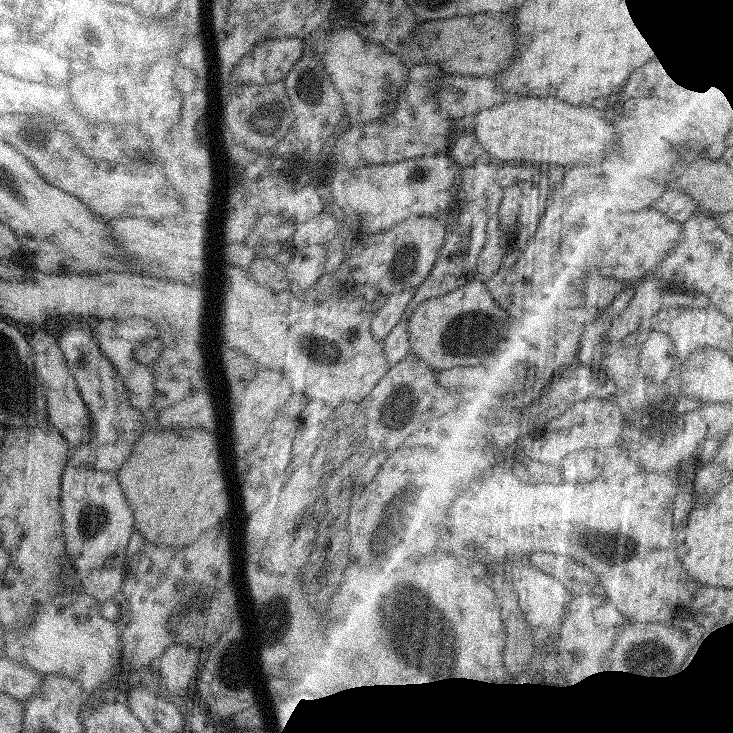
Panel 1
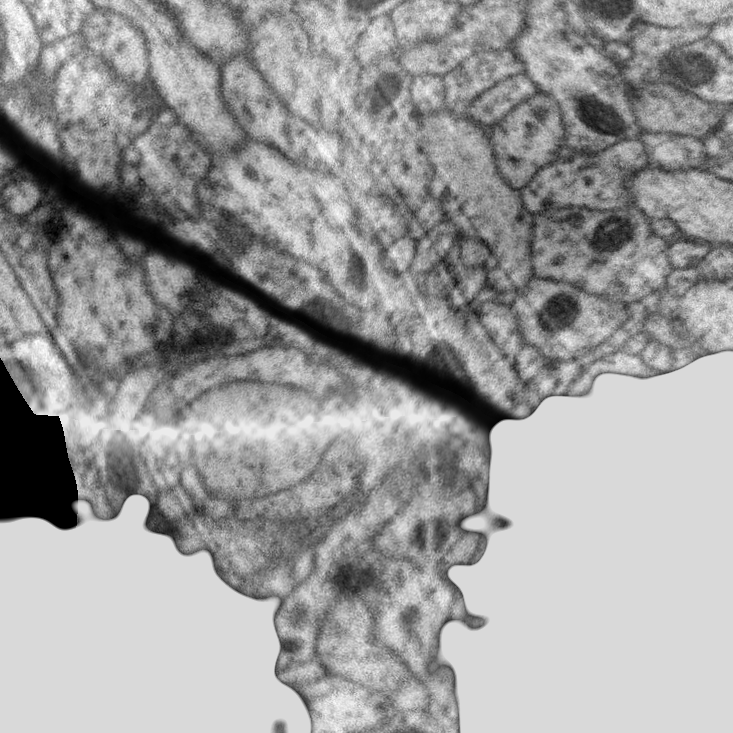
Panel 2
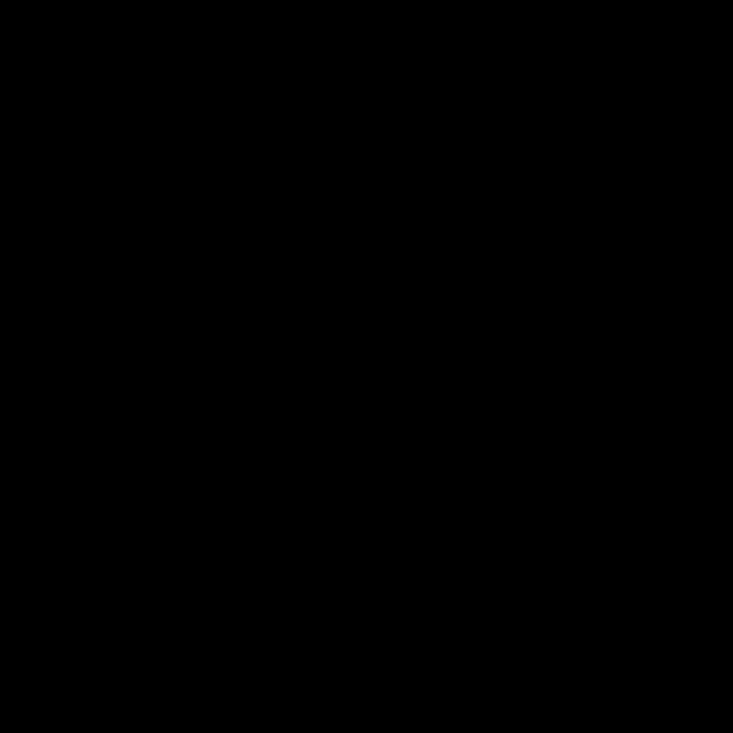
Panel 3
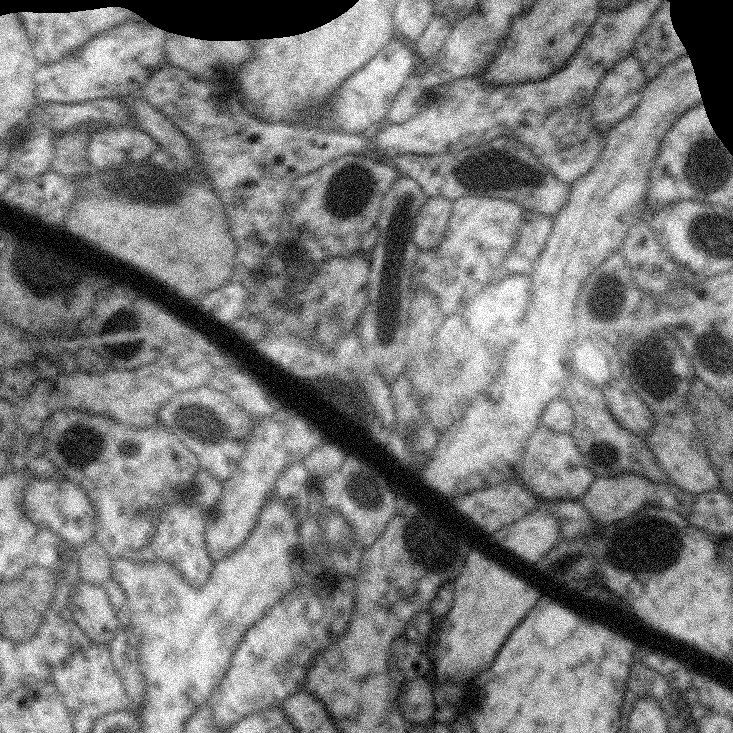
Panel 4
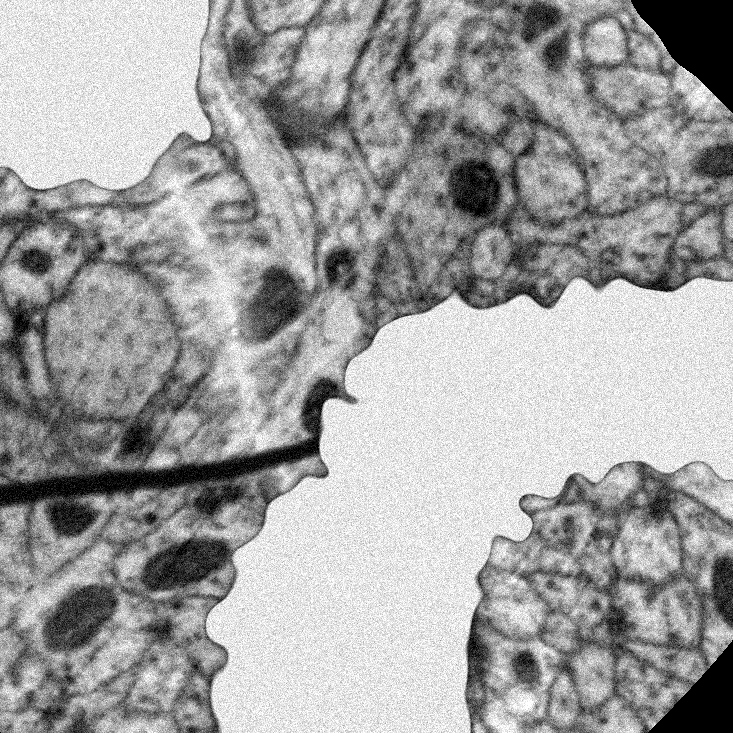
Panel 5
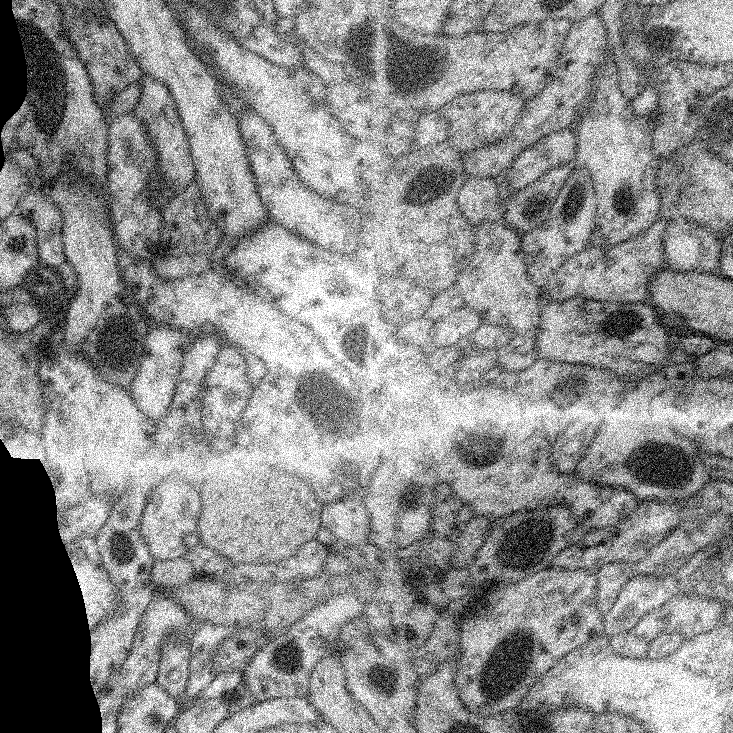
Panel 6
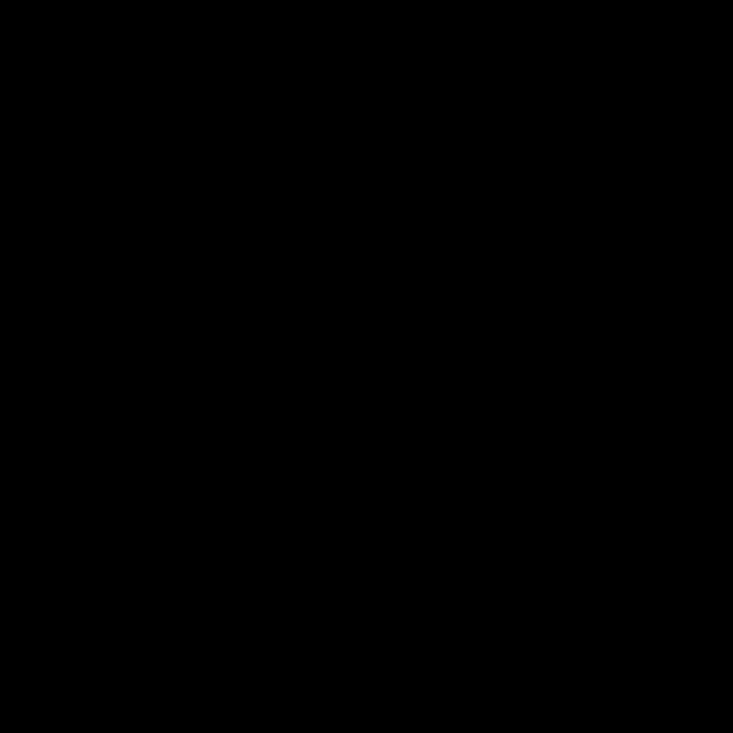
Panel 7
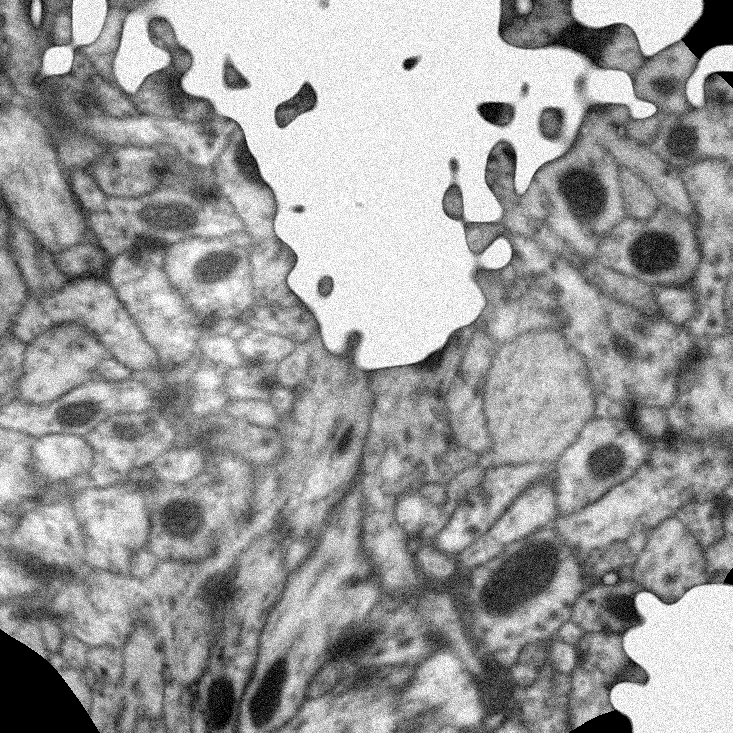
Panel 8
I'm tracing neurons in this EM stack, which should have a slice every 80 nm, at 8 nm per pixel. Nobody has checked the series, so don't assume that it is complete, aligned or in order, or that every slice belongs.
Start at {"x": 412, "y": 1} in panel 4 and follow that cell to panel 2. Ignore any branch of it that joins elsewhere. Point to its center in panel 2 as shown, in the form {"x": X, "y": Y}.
{"x": 23, "y": 198}

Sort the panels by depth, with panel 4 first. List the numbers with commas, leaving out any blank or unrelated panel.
4, 2, 6, 5, 1, 8

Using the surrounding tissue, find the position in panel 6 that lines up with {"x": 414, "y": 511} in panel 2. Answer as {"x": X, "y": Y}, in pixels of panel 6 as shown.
{"x": 385, "y": 608}

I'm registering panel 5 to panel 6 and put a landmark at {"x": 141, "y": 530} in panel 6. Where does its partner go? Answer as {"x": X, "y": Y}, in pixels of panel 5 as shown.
{"x": 7, "y": 248}

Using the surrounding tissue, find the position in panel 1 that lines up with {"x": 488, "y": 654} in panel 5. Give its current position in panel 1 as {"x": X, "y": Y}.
{"x": 671, "y": 276}

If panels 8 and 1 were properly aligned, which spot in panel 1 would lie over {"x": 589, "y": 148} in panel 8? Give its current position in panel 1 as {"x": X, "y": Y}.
{"x": 299, "y": 649}

